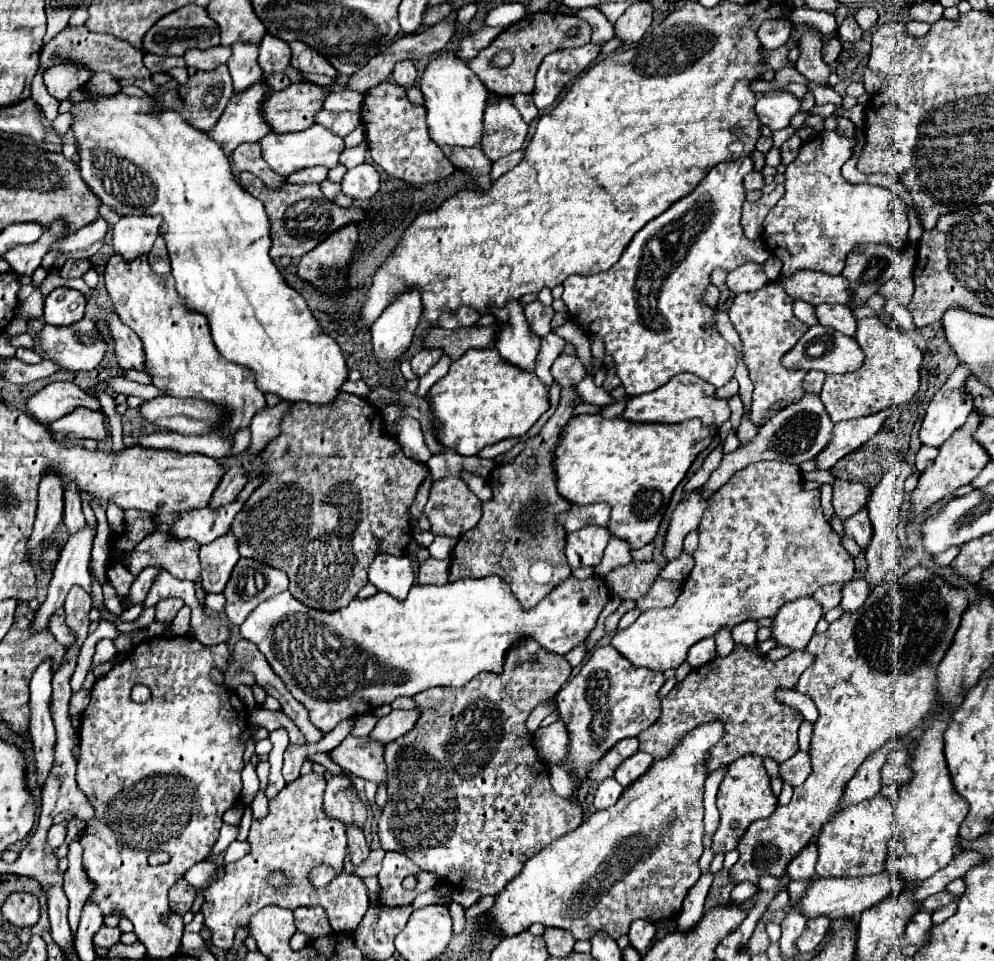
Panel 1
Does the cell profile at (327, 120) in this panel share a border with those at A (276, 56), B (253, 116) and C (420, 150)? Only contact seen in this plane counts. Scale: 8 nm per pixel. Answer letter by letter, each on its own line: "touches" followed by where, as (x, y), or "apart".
A: apart
B: apart
C: touches (360, 117)

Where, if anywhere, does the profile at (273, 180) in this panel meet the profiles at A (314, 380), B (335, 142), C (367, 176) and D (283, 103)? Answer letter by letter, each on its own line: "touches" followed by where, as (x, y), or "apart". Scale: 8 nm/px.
A: touches (232, 165)
B: touches (269, 164)
C: apart
D: apart

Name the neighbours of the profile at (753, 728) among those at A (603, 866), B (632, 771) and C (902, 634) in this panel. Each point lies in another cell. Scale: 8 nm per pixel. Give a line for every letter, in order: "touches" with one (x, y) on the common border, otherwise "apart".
A: touches (709, 750)
B: touches (648, 753)
C: touches (807, 666)

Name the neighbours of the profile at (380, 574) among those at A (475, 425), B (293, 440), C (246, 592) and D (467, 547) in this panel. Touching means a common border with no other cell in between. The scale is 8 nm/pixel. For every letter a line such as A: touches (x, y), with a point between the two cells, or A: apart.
A: apart
B: touches (376, 556)
C: apart
D: apart

